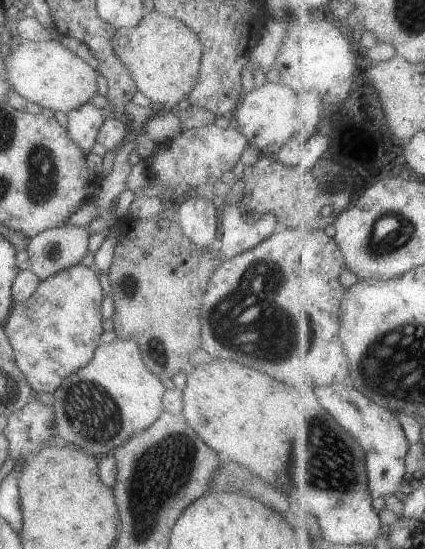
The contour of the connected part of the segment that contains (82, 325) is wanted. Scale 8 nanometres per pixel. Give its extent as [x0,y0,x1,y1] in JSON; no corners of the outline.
[1,264,102,393]

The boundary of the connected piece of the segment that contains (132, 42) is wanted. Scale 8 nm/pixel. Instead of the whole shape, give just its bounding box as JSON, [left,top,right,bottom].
[111,10,201,110]

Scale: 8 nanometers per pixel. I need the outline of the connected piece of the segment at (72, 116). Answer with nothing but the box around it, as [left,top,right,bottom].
[66,104,112,155]

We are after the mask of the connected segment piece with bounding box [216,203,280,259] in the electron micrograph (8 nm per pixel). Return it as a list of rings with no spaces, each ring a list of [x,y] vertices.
[[[227,204],[222,208],[216,250],[223,258],[231,258],[255,248],[264,238],[280,227],[273,213],[263,213],[253,224],[245,222],[240,205]]]

